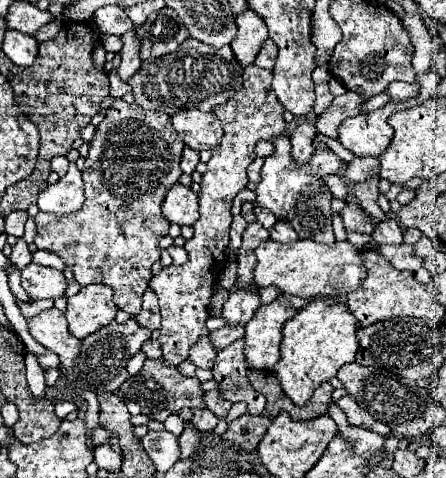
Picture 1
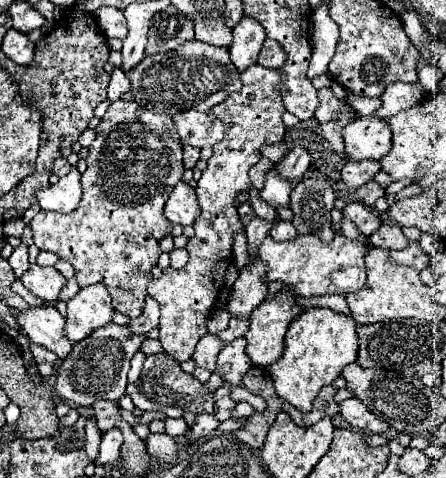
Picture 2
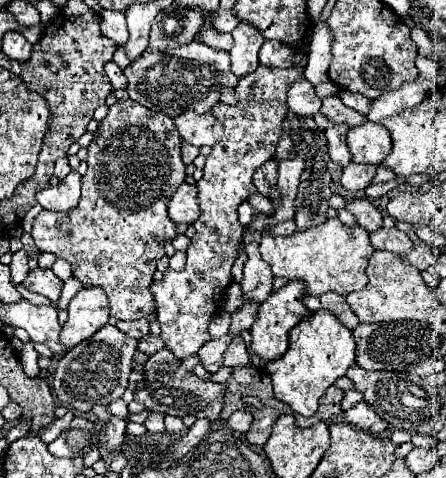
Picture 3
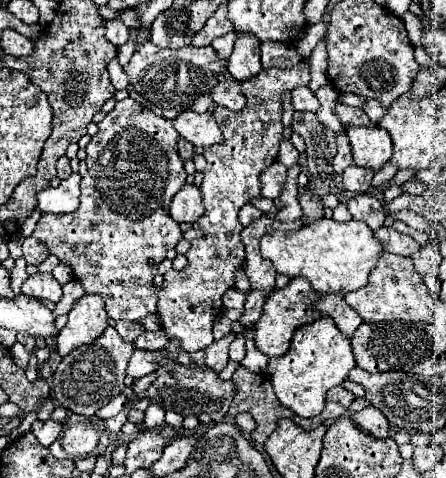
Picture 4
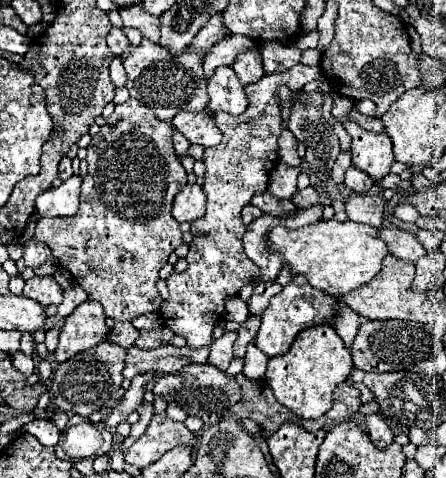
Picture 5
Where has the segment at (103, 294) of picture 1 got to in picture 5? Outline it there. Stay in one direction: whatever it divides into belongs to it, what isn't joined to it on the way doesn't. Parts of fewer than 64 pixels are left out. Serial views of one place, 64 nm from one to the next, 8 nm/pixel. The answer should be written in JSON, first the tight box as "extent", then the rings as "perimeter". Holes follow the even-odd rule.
{"extent":[56,300,109,362],"perimeter":[[[86,300],[74,308],[74,312],[65,320],[56,348],[56,360],[66,362],[74,354],[89,350],[104,340],[109,332],[102,305],[93,300]]]}

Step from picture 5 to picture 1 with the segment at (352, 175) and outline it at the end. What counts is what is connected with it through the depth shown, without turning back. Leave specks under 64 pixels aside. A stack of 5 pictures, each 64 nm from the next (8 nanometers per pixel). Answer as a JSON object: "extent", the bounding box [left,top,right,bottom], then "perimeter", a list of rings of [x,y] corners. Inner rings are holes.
{"extent":[344,156,380,184],"perimeter":[[[366,156],[366,158],[354,158],[346,166],[344,176],[346,176],[346,180],[350,180],[350,182],[356,184],[356,182],[364,182],[368,178],[378,176],[378,170],[380,170],[378,158],[370,158],[370,156]]]}

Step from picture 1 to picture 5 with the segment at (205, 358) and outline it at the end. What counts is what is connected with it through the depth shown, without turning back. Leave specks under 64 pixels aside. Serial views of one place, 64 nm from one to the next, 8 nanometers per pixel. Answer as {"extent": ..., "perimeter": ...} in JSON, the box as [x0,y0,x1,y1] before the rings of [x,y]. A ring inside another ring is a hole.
{"extent":[208,332,238,370],"perimeter":[[[226,332],[218,340],[214,340],[212,346],[210,346],[208,364],[216,366],[218,370],[226,370],[228,364],[230,364],[230,360],[232,360],[232,344],[234,344],[236,336],[238,336],[236,332]]]}

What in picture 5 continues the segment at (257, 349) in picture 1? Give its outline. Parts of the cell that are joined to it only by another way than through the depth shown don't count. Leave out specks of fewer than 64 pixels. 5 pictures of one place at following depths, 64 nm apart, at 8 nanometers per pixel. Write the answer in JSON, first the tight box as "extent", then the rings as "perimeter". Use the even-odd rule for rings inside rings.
{"extent":[254,276,334,356],"perimeter":[[[294,276],[292,282],[282,288],[282,292],[278,292],[268,308],[264,310],[264,314],[260,316],[262,318],[262,326],[254,338],[254,344],[266,354],[266,356],[280,356],[284,352],[290,350],[290,344],[294,342],[296,334],[308,326],[316,326],[316,324],[334,324],[334,298],[324,294],[324,292],[318,292],[316,288],[312,288],[308,284],[308,280],[304,276]],[[314,302],[314,306],[310,304]]]}

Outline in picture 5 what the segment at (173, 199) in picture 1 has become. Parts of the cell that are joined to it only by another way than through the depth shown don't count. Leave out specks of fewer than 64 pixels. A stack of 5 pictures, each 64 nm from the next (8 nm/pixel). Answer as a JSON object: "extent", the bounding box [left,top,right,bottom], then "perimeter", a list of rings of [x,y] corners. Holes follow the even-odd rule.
{"extent":[172,184,206,222],"perimeter":[[[186,184],[174,198],[172,216],[178,222],[194,222],[196,218],[204,216],[206,194],[198,184]]]}

